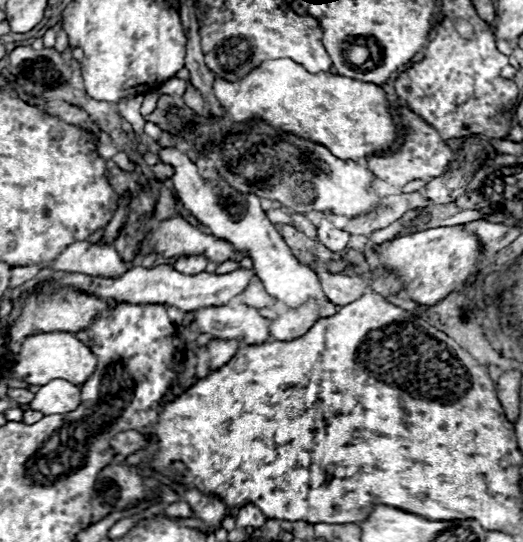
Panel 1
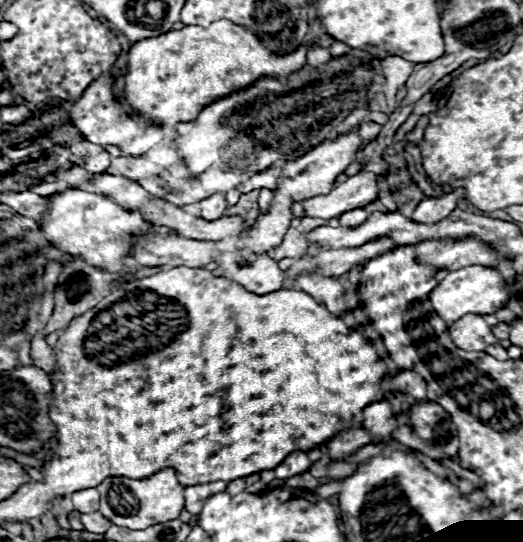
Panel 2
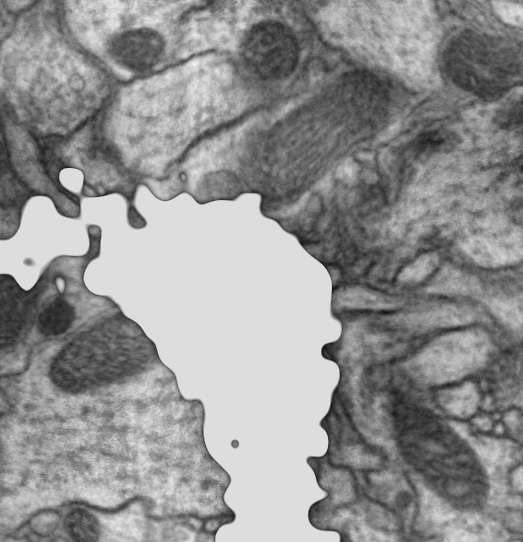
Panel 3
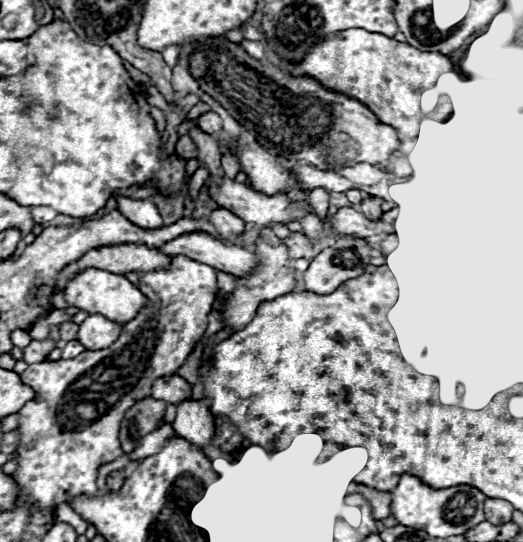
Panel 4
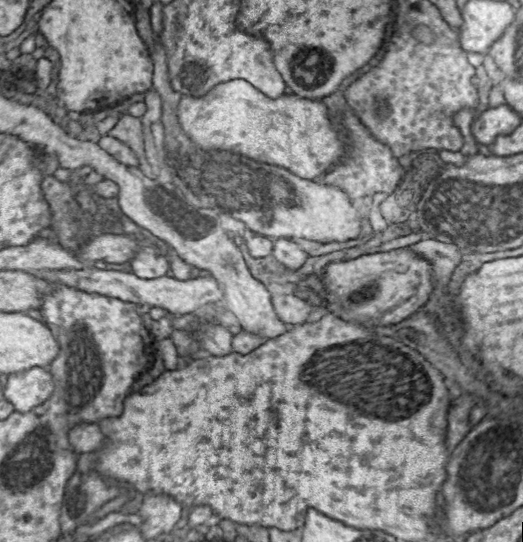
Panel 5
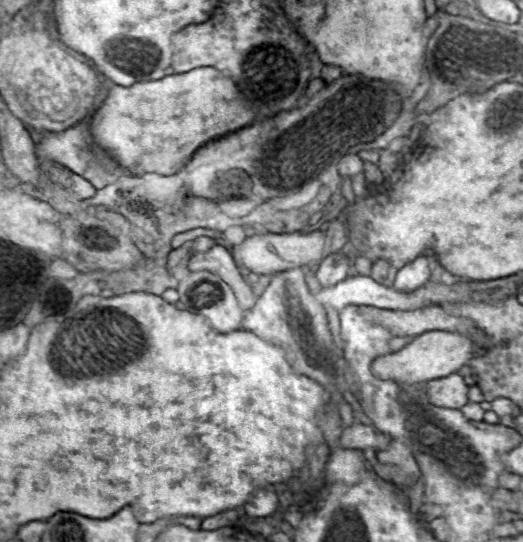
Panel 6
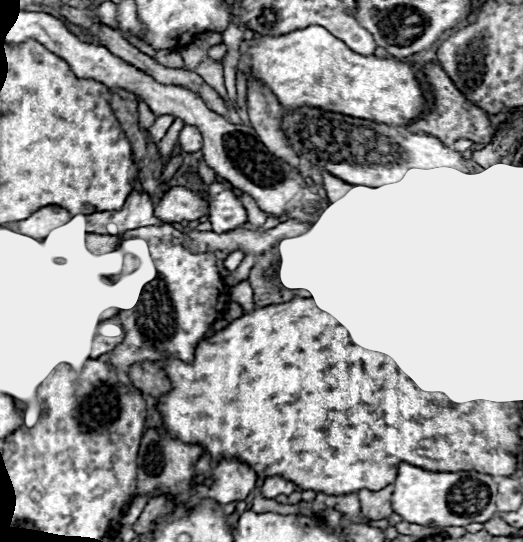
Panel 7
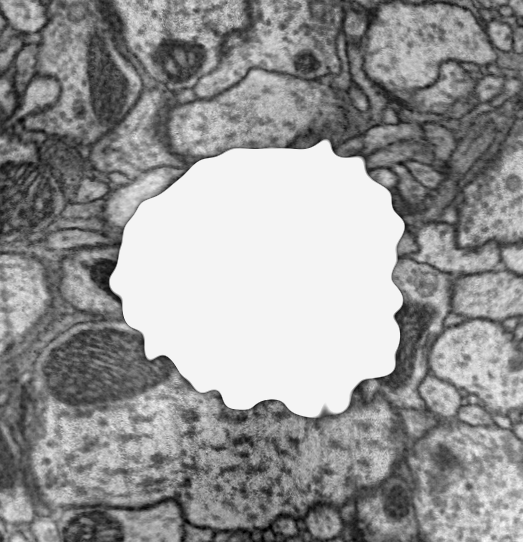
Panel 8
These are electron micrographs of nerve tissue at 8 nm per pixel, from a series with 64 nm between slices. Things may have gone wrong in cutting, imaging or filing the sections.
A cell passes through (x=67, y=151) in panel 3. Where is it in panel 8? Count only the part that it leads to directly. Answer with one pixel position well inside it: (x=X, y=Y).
(x=135, y=147)

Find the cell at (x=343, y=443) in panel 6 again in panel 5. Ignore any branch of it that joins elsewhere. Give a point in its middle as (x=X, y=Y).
(x=86, y=439)

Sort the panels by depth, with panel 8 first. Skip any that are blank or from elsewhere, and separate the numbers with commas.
8, 7, 5, 1, 2, 4, 3, 6

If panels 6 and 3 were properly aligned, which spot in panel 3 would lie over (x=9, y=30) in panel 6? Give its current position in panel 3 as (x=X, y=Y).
(x=11, y=30)

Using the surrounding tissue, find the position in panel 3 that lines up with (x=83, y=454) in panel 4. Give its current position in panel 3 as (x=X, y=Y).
(x=455, y=532)

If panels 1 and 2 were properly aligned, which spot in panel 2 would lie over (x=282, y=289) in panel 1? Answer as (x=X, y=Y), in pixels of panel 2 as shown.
(x=269, y=246)

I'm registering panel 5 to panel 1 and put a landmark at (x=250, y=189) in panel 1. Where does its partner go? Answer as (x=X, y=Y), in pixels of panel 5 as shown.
(x=210, y=207)

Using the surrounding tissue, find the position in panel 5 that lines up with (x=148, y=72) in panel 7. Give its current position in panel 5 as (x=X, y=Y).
(x=63, y=131)

